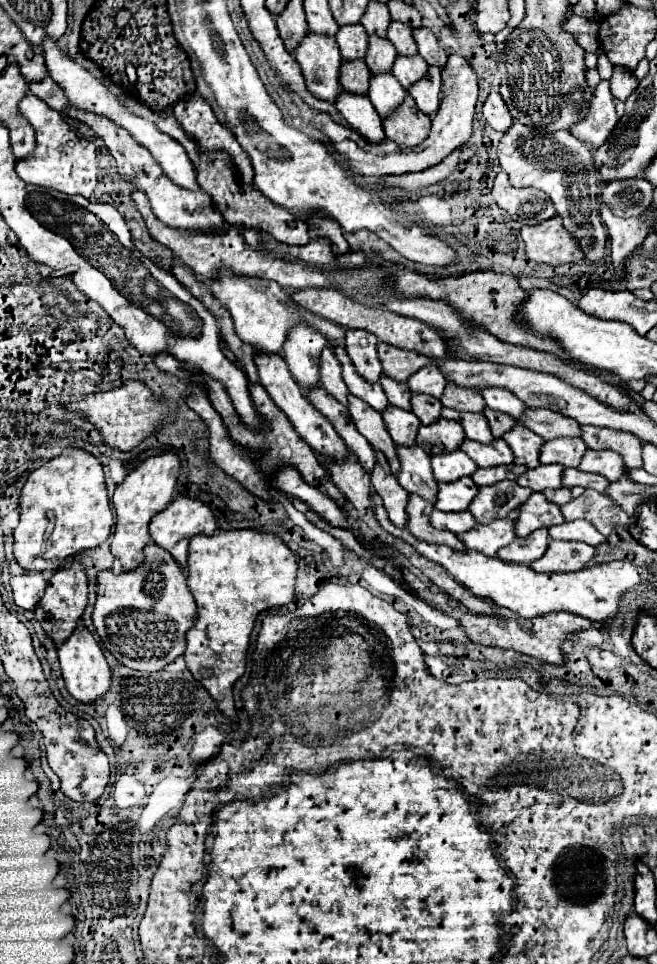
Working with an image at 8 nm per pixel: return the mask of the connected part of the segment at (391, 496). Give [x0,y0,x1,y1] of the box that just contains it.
[372,450,408,528]

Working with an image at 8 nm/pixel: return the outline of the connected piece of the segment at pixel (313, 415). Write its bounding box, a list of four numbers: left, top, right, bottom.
[254,352,350,458]

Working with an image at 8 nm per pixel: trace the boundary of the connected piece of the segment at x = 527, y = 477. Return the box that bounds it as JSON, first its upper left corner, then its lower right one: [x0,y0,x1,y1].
[514,464,564,492]

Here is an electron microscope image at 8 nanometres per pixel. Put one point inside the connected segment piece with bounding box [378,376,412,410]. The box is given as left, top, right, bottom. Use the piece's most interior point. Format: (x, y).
(398, 394)

